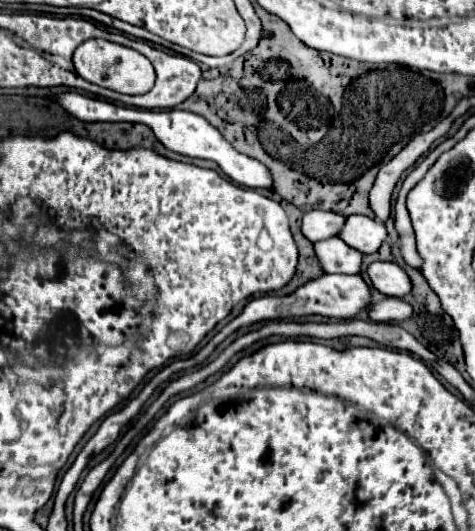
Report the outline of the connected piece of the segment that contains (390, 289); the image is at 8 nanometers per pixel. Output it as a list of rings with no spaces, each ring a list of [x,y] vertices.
[[[375,261],[367,267],[367,275],[371,279],[371,285],[383,295],[389,297],[409,295],[409,277],[405,277],[405,271],[395,263]]]

